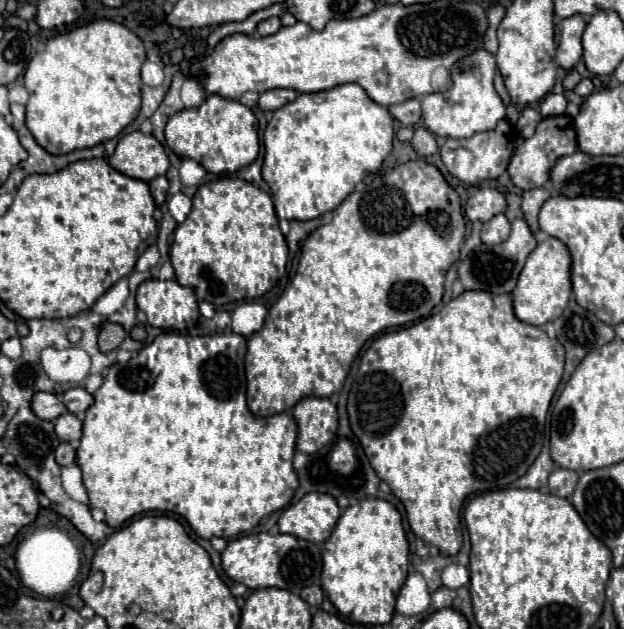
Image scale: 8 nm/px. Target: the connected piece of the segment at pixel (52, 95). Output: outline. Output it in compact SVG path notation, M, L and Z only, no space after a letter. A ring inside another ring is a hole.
M110 19L92 21L50 39L24 73L30 93L26 127L36 143L52 155L64 155L114 139L140 113L140 67L144 61L144 43L128 27Z

